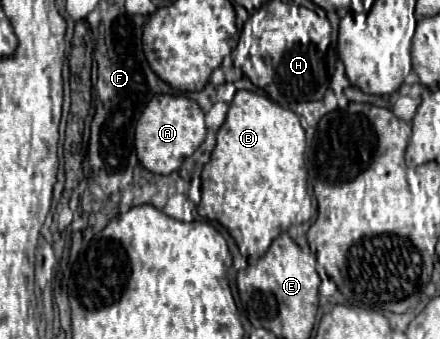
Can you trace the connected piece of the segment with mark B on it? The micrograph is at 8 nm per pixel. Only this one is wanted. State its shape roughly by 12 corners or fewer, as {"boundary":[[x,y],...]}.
{"boundary":[[239,90],[199,214],[243,256],[314,216],[299,116]]}

